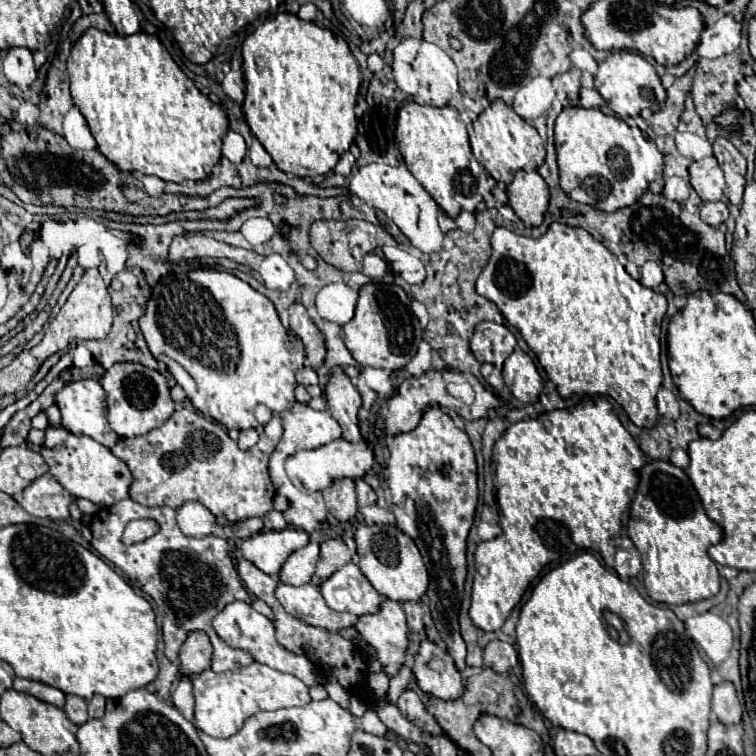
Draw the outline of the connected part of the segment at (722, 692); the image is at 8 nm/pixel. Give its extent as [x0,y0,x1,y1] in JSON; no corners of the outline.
[712,681,742,725]

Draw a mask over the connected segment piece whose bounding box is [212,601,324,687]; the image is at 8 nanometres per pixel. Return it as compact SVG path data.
M234 601L230 605L224 607L224 611L220 611L214 619L212 619L212 627L216 629L216 633L232 647L236 649L248 649L248 653L252 653L252 657L258 661L258 663L264 663L276 671L282 671L282 673L290 673L290 675L296 675L300 681L304 681L308 687L312 685L322 685L324 677L318 673L318 669L314 667L314 663L310 663L304 655L298 655L294 651L288 651L284 649L278 641L276 641L276 635L274 635L274 625L268 617L264 617L262 613L258 613L254 607L250 607L248 603L242 603L242 601Z

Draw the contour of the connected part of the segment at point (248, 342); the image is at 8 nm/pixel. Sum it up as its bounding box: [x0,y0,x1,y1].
[138,269,304,431]

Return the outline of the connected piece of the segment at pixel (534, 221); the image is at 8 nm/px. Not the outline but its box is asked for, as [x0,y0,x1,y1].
[506,171,550,227]

